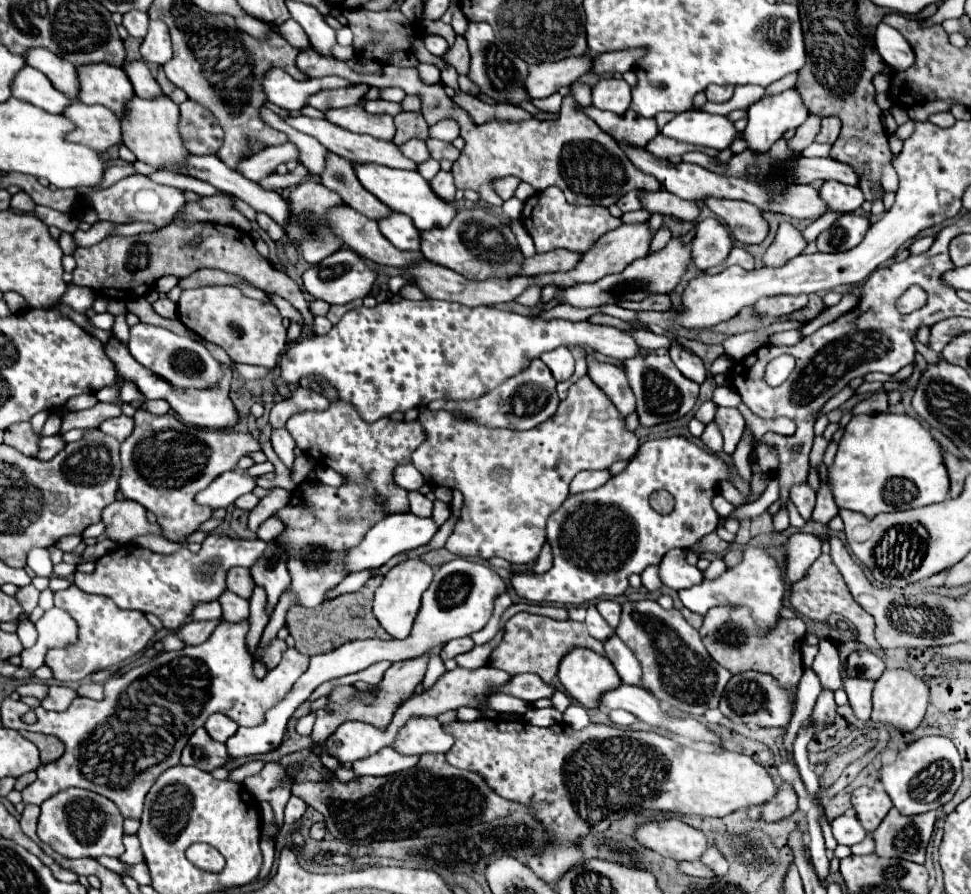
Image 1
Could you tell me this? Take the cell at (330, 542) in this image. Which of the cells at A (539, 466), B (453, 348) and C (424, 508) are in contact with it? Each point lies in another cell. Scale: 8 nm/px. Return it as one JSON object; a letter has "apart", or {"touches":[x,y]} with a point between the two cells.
{"A":{"touches":[420,444]},"B":{"touches":[359,413]},"C":{"touches":[408,500]}}

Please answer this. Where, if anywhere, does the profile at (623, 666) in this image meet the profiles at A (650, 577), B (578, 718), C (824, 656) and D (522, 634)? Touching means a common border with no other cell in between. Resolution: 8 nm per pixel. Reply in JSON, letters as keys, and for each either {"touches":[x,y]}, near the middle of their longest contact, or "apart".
{"A":"apart","B":"apart","C":"apart","D":{"touches":[603,648]}}

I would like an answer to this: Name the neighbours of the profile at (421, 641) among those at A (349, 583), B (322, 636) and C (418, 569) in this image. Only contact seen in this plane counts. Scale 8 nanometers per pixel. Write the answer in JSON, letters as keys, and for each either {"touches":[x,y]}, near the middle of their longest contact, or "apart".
{"A":"apart","B":{"touches":[381,639]},"C":{"touches":[418,610]}}

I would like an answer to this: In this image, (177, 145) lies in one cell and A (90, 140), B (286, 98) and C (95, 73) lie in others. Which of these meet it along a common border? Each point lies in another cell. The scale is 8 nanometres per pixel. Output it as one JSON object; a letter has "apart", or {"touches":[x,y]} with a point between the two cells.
{"A":{"touches":[121,130]},"B":"apart","C":{"touches":[126,108]}}

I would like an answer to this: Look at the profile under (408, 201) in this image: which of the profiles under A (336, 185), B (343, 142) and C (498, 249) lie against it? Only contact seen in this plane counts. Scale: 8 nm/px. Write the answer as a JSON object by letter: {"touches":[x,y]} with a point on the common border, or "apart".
{"A":{"touches":[368,190]},"B":{"touches":[385,166]},"C":{"touches":[444,226]}}

